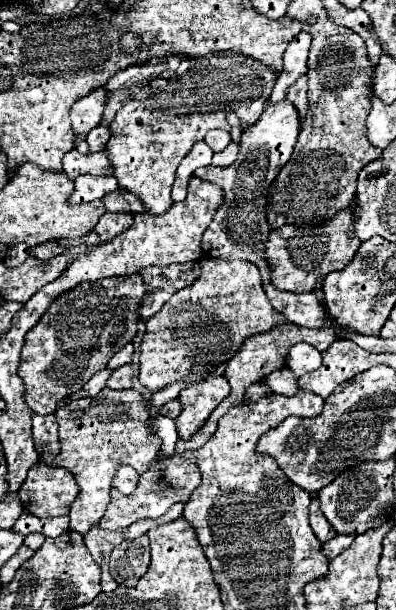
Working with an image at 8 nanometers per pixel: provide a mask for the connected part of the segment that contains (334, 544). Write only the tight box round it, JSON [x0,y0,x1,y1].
[322,535,356,559]

